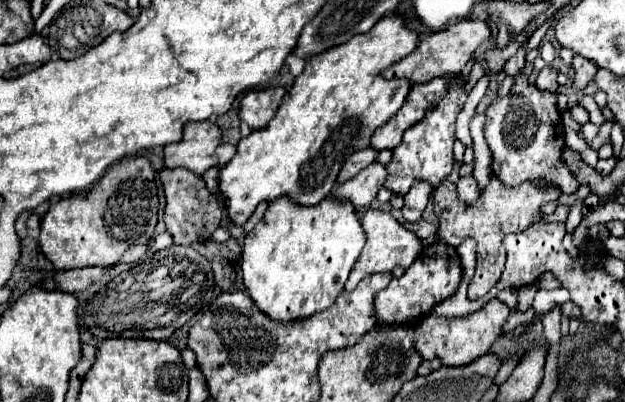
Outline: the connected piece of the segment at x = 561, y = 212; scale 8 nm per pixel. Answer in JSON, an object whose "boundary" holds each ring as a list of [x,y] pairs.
{"boundary":[[[558,205],[554,213],[549,215],[543,215],[541,222],[562,222],[565,223],[569,214],[569,208],[565,205]]]}

